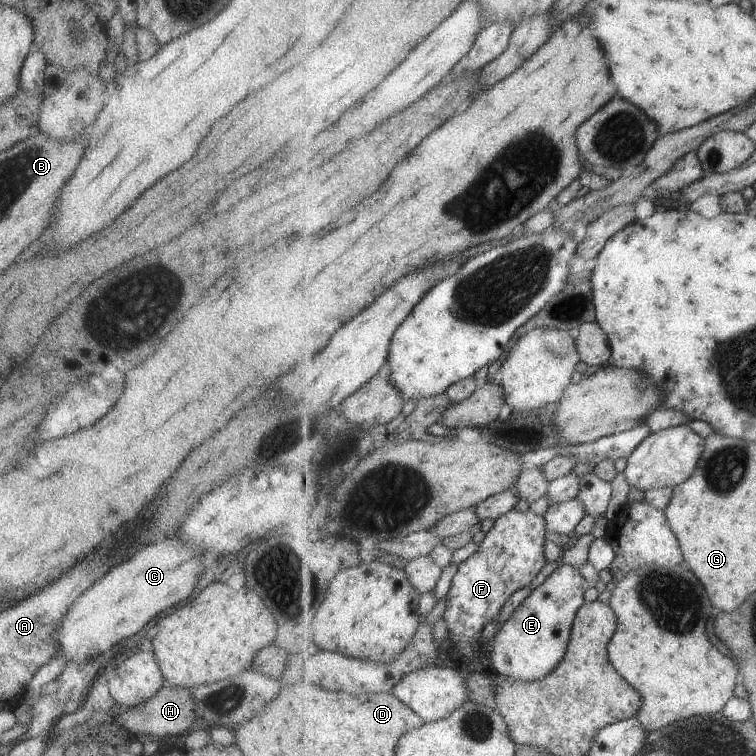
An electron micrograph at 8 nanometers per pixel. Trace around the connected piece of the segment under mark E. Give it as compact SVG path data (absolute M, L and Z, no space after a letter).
M559 564L559 567L547 577L529 596L514 610L508 621L505 621L491 641L490 656L487 668L503 674L507 679L532 683L547 678L568 654L572 640L572 630L577 613L586 603L586 592L590 583L581 576L579 569L571 565Z

